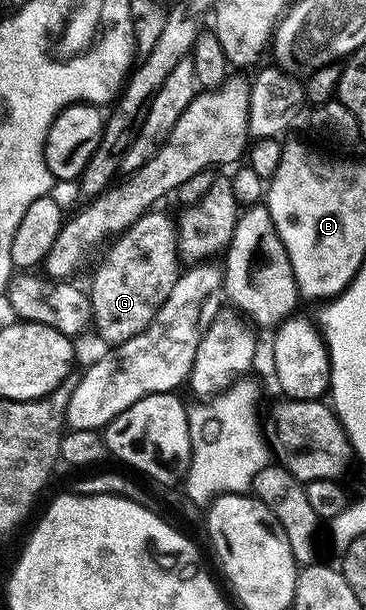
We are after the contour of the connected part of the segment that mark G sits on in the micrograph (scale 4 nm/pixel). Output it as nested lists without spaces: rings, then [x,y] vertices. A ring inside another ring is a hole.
[[[152,211],[137,219],[110,242],[89,284],[93,329],[99,332],[101,340],[108,341],[108,346],[120,345],[133,339],[133,335],[143,333],[161,303],[169,299],[169,291],[173,291],[173,283],[179,278],[181,254],[177,225],[169,214],[158,212]]]

